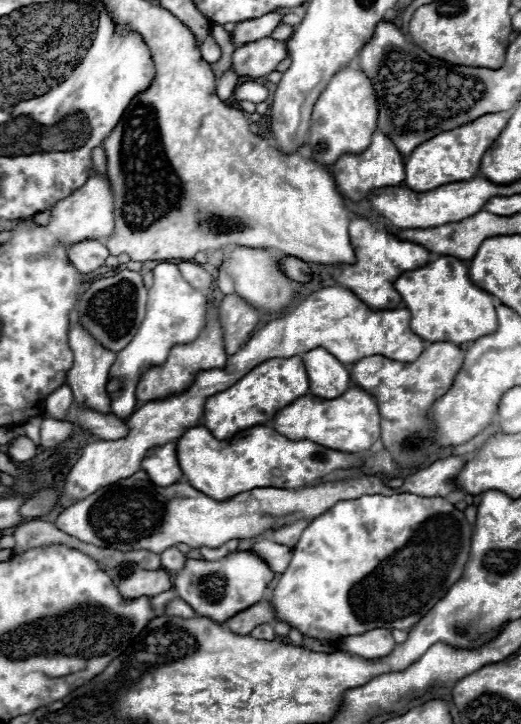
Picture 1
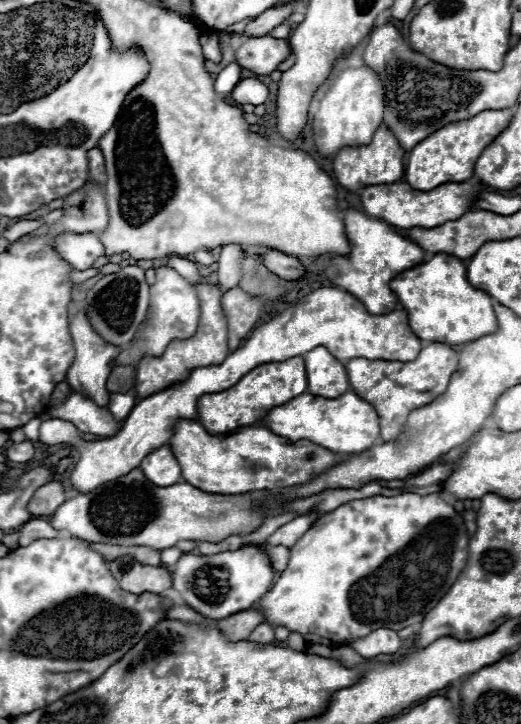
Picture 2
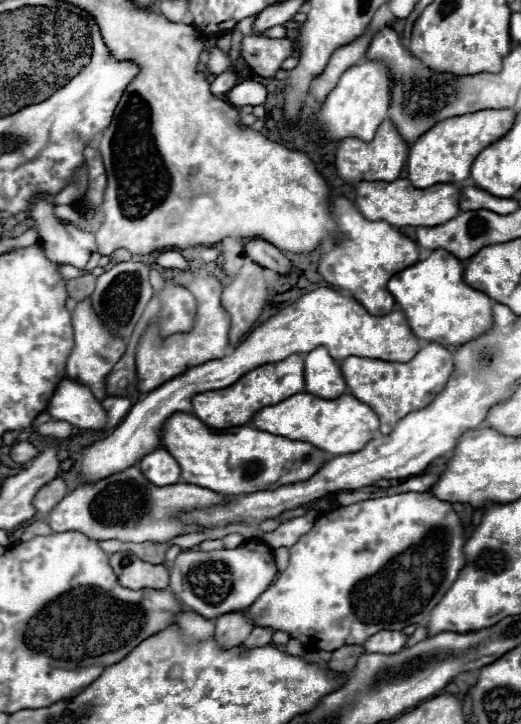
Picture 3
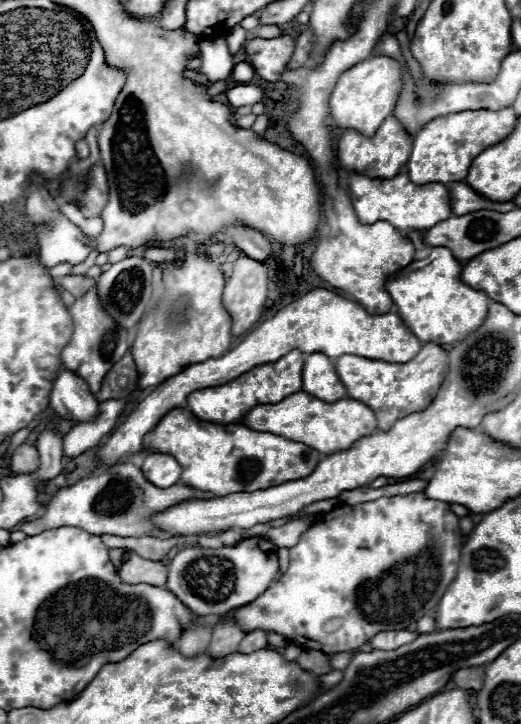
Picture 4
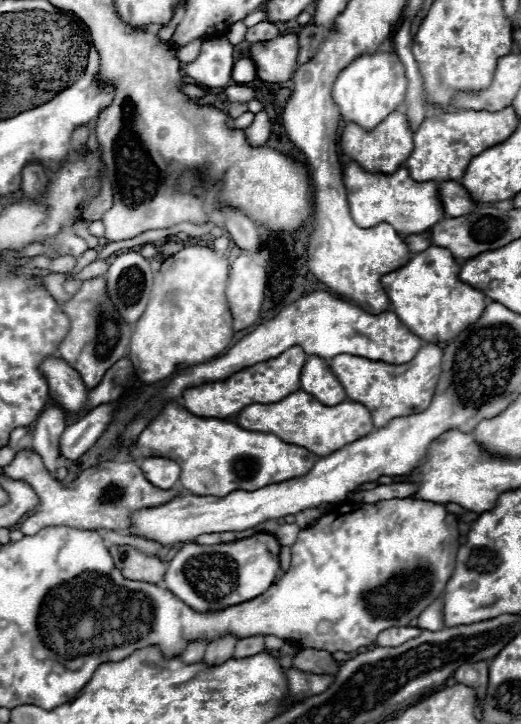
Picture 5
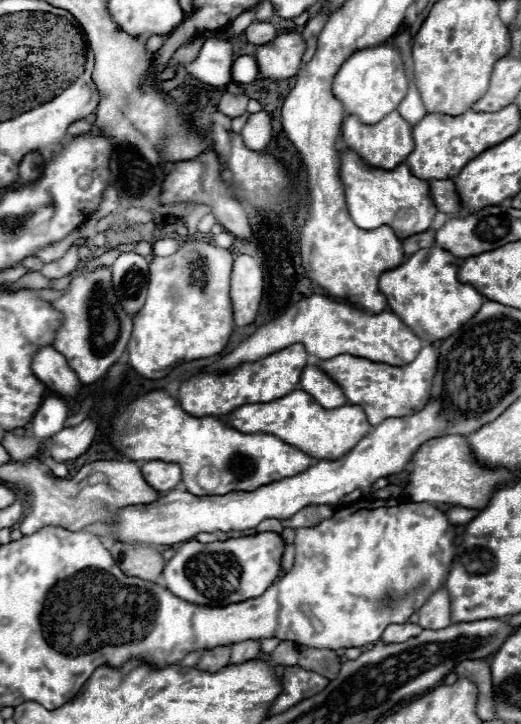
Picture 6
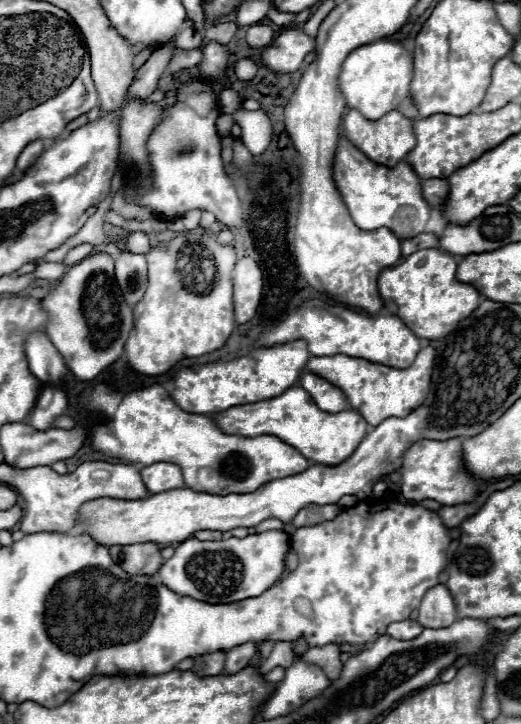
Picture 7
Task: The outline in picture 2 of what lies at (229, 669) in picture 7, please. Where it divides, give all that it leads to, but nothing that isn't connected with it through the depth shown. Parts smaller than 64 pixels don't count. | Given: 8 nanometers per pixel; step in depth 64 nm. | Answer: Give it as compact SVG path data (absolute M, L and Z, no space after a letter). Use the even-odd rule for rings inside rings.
M260 624L258 628L254 628L254 632L248 636L252 642L260 642L260 644L270 644L274 640L274 628L270 624Z

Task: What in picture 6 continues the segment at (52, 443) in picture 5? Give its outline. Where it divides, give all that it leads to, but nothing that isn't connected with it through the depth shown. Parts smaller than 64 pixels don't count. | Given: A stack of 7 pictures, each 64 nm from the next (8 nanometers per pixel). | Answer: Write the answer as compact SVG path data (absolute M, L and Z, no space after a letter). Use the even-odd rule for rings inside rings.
M48 394L42 400L42 406L38 408L38 412L34 414L34 418L30 422L30 428L36 436L36 440L44 442L64 428L66 418L68 418L66 402L58 396L54 396L54 394Z

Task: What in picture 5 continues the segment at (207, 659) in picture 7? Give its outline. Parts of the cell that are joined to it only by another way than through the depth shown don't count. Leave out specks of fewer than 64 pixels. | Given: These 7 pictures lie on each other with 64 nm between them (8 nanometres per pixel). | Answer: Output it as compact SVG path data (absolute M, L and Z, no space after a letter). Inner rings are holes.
M226 634L226 636L218 638L218 640L212 640L206 646L204 662L206 664L222 664L222 662L226 662L234 654L236 642L238 642L238 638L234 634Z

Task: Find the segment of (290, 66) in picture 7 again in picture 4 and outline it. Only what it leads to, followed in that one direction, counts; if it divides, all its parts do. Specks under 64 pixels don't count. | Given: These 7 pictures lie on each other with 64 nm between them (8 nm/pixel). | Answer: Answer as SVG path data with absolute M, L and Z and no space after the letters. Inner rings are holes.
M280 36L272 40L252 38L246 40L244 50L250 66L260 78L268 82L278 82L280 74L286 70L286 62L294 52L294 38L290 36Z

